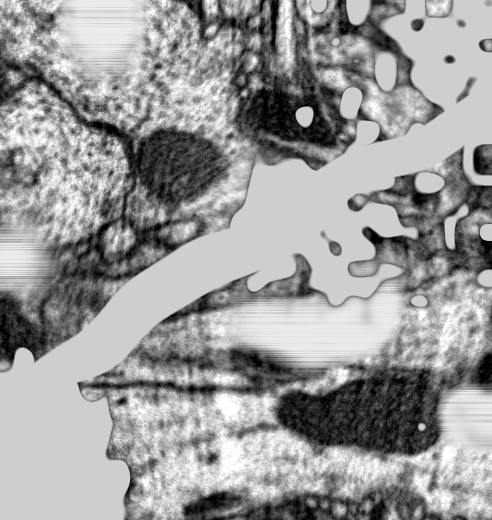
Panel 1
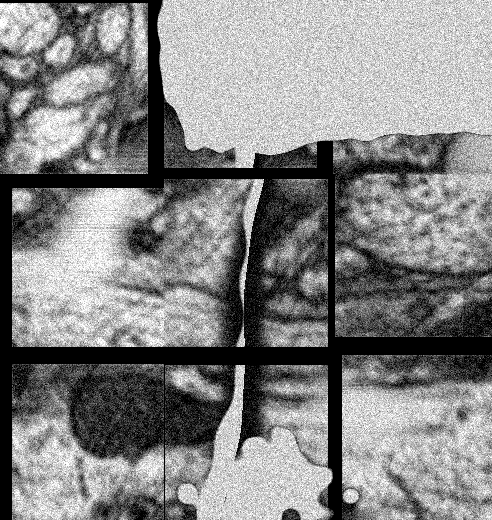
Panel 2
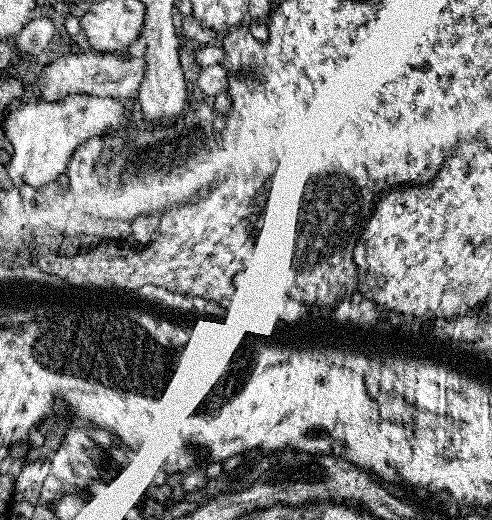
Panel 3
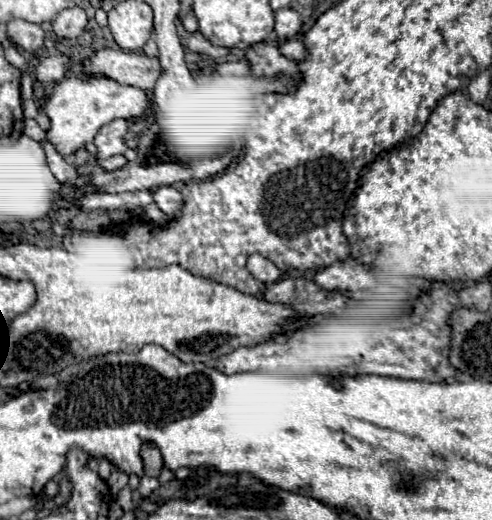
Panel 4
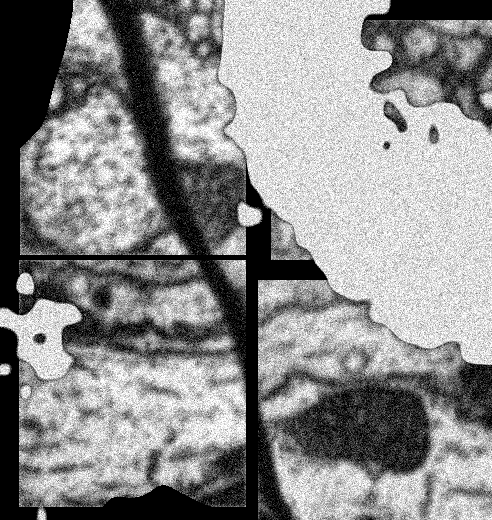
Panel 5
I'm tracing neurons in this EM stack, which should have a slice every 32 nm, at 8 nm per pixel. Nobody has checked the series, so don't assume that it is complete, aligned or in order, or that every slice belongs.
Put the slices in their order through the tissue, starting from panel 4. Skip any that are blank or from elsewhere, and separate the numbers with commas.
4, 3, 1, 2, 5

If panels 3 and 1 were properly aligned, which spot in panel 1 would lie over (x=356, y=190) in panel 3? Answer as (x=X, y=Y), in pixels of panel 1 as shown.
(x=146, y=138)

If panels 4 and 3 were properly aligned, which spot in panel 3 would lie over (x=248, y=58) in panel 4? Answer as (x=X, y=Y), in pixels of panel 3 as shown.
(x=230, y=40)

